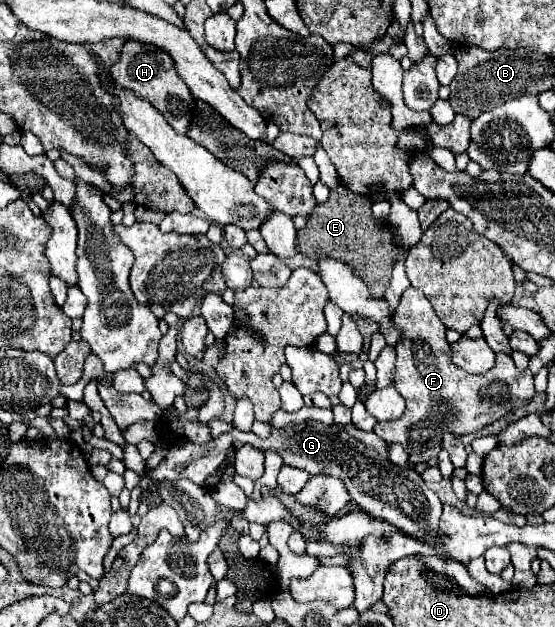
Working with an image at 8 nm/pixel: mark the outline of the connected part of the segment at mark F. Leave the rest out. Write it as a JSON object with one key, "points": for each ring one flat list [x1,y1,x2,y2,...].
{"points":[[413,287,407,289,401,295,393,317,397,319,397,327,405,331,405,339,401,339,395,349,397,361,393,385,405,397,407,409,397,421,377,423,373,427,373,433,377,433,383,441,399,443,409,455,421,455,435,447,443,439,445,431,455,435,481,431,485,425,533,399,533,373,529,369,519,371,513,359,505,353,499,353,495,367,483,375,471,375,453,365,449,359,449,343,445,341,447,329,421,291]]}

